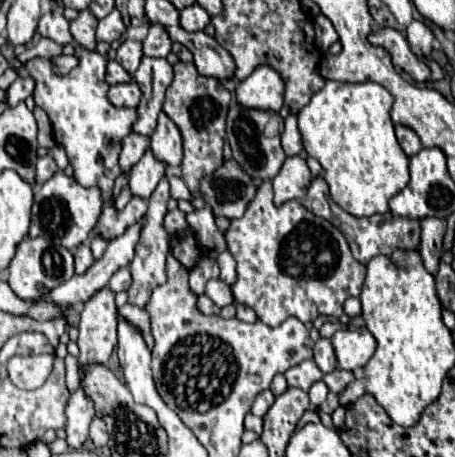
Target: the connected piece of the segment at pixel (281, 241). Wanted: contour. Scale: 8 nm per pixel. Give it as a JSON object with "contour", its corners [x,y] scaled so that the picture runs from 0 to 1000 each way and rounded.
{"contour":[[[582,394],[560,438],[547,446],[543,464],[525,481],[508,481],[508,495],[495,512],[499,543],[521,573],[521,621],[508,630],[512,652],[530,665],[543,665],[560,678],[569,700],[591,713],[613,713],[635,691],[657,696],[666,709],[688,705],[697,691],[736,691],[754,687],[749,670],[758,652],[789,648],[802,613],[802,578],[785,573],[771,560],[758,516],[719,481],[688,473],[653,438],[635,438],[622,451],[604,451],[600,414],[593,394]]]}

